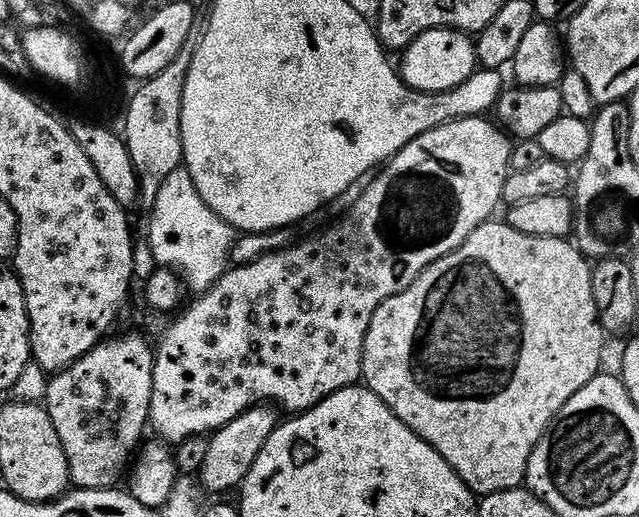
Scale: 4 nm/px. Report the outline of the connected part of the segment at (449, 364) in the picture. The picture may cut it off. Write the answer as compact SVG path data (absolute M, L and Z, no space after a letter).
M503 221L493 222L480 223L454 251L427 265L427 269L423 269L423 273L419 273L419 277L415 277L407 289L381 302L371 317L371 325L367 325L361 358L364 386L390 407L399 421L408 425L420 439L430 443L477 497L522 486L527 461L535 445L549 430L549 424L556 419L559 409L563 409L567 397L583 389L583 385L587 385L587 381L591 381L591 377L602 370L601 346L607 342L607 336L597 319L595 297L591 297L591 263L581 254L581 250L565 237L519 233L519 229L511 229L511 225Z

